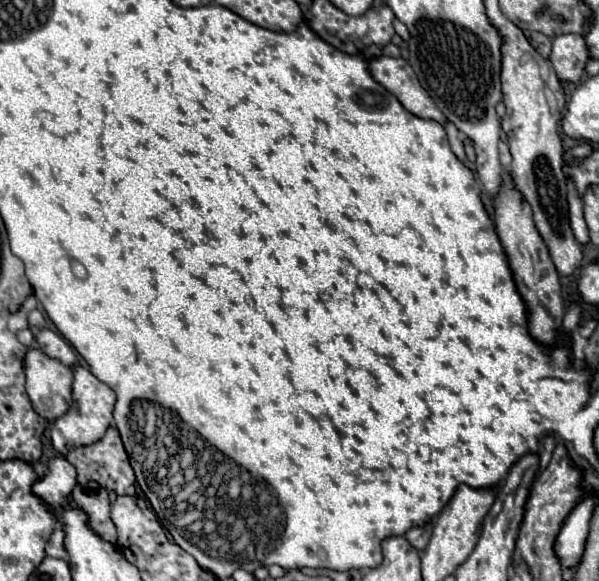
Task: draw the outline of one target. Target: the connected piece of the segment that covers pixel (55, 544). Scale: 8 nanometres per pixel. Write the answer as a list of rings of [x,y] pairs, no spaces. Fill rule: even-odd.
[[[56,528],[46,544],[46,556],[52,556],[52,558],[62,558],[62,560],[68,560],[70,556],[66,554],[66,546],[64,546],[64,530],[62,528]]]

